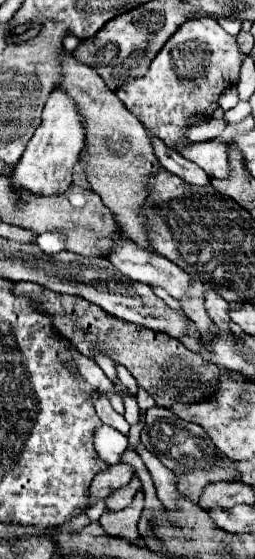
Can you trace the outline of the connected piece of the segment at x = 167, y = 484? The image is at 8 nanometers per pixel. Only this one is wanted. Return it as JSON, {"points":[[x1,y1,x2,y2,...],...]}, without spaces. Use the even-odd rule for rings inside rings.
{"points":[[139,446,139,448,137,448,137,454,143,458,145,466,149,468,149,472,151,472,151,476,153,476,153,482,155,482,155,486,157,486,157,496,159,496,159,500,161,500,165,506,173,506,173,504,181,498,181,494,179,494,177,488,175,488,175,476,173,476,173,472,169,472,169,468,165,468,151,452,147,452,145,446]]}

